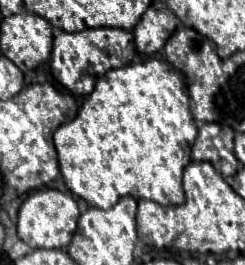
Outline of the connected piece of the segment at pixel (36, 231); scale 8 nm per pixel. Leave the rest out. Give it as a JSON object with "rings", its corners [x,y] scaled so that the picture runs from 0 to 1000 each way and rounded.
{"rings":[[[176,709],[110,740],[78,785],[69,823],[69,891],[127,936],[265,936],[290,913],[290,891],[314,860],[322,785],[286,725]]]}

